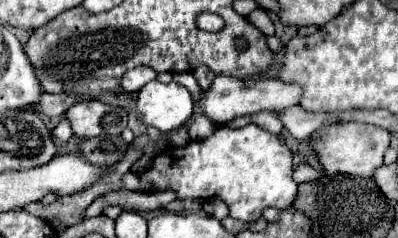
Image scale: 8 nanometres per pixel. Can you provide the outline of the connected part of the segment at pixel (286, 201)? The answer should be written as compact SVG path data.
M246 125L242 129L218 127L204 141L190 141L186 147L162 151L138 179L140 193L174 191L180 201L208 201L218 197L228 205L230 217L258 221L266 207L288 209L294 203L298 185L292 173L292 151L276 135L256 125Z

